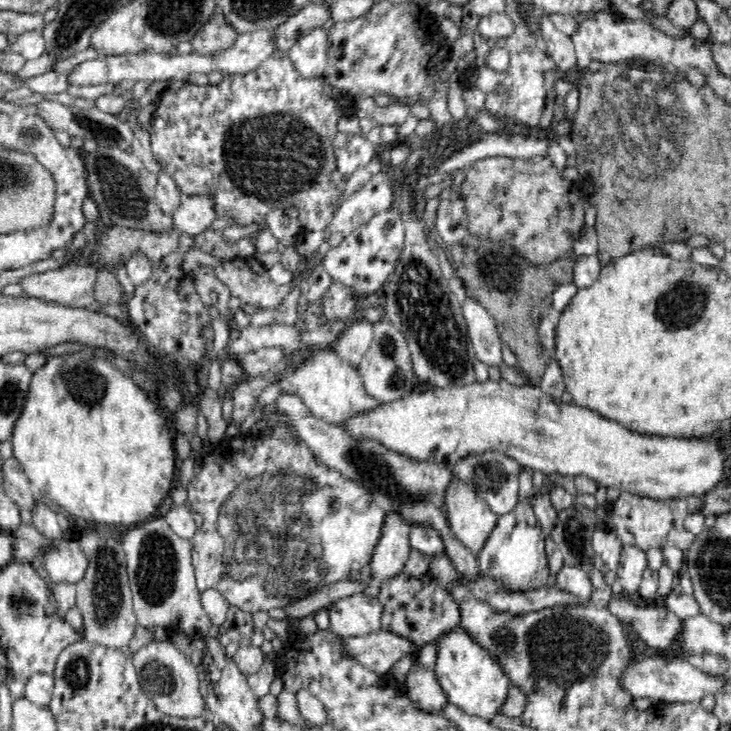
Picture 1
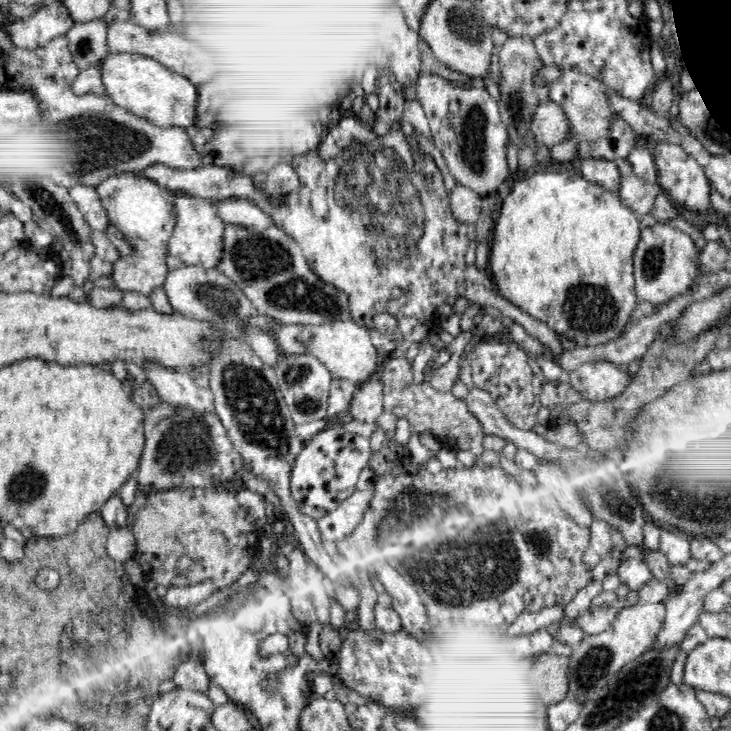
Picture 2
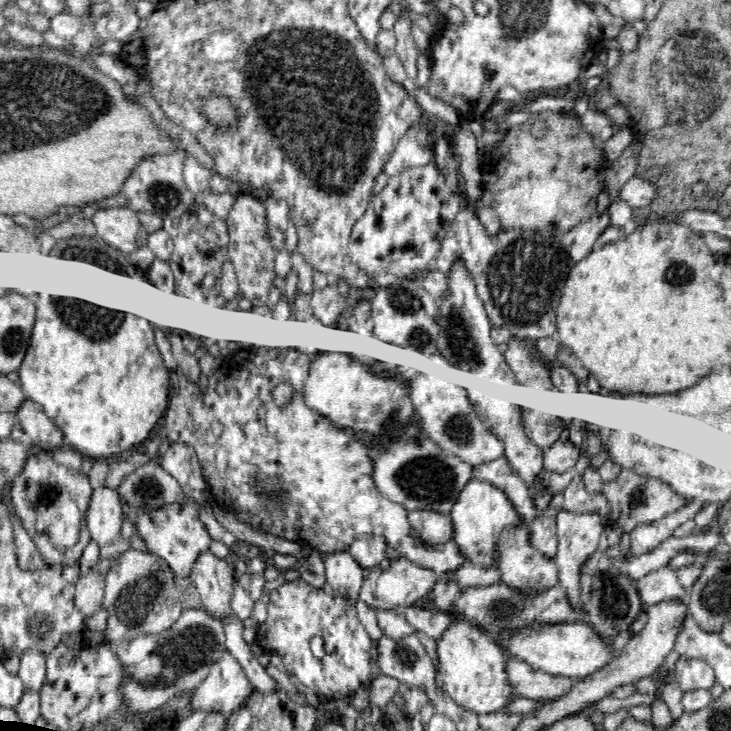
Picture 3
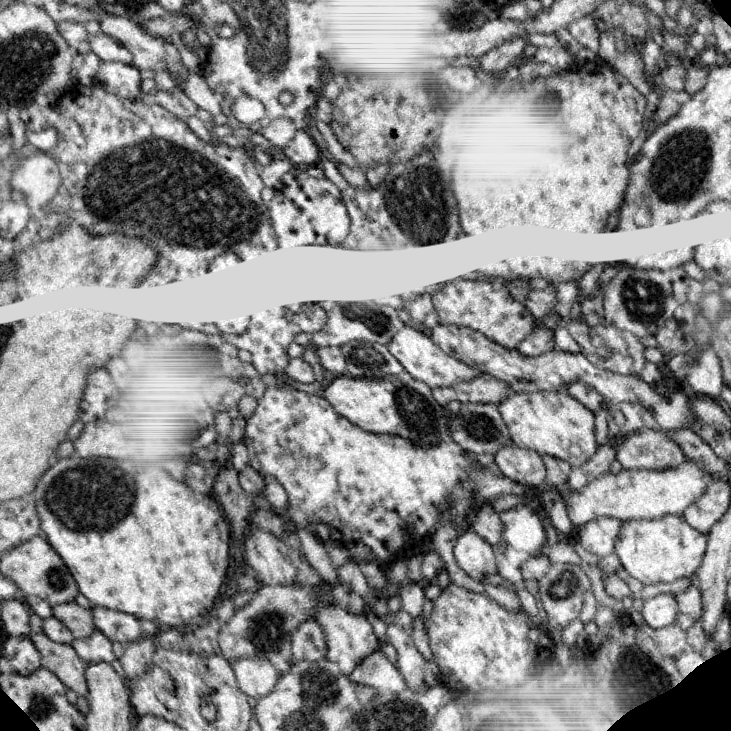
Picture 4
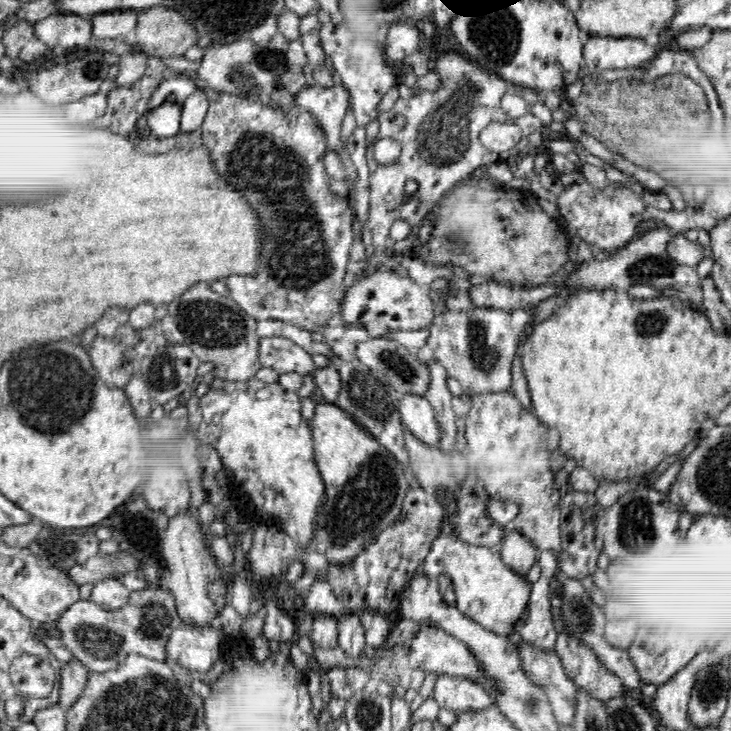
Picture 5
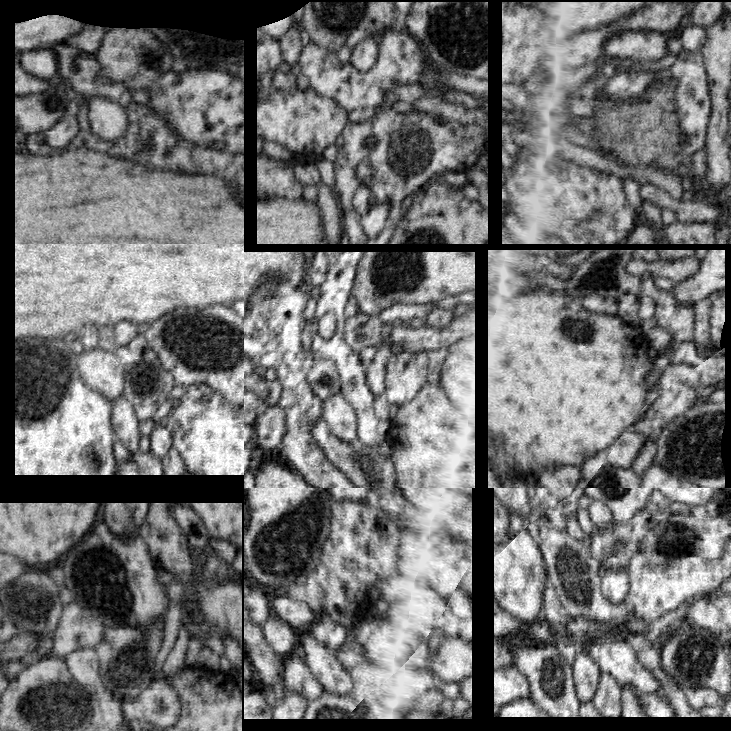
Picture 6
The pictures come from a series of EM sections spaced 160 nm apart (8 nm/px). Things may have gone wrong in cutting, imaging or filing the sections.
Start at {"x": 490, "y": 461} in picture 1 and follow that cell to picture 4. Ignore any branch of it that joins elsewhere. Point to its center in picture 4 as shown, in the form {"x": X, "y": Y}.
{"x": 416, "y": 351}

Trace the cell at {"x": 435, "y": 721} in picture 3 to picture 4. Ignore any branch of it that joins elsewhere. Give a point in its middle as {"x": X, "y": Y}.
{"x": 659, "y": 611}

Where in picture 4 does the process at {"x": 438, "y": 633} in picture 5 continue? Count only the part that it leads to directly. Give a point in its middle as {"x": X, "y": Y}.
{"x": 633, "y": 494}

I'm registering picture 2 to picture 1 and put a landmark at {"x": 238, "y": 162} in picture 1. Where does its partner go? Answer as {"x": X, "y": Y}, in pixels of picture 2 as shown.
{"x": 488, "y": 535}

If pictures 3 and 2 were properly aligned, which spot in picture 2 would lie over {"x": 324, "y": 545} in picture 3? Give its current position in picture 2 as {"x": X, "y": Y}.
{"x": 324, "y": 163}

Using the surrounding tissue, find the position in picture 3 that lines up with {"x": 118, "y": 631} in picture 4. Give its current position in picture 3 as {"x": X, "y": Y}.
{"x": 23, "y": 412}

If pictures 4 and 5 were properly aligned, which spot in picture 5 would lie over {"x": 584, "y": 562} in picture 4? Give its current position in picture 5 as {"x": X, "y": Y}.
{"x": 410, "y": 705}

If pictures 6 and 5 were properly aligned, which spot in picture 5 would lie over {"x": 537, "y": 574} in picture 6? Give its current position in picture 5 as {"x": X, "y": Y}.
{"x": 534, "y": 607}

